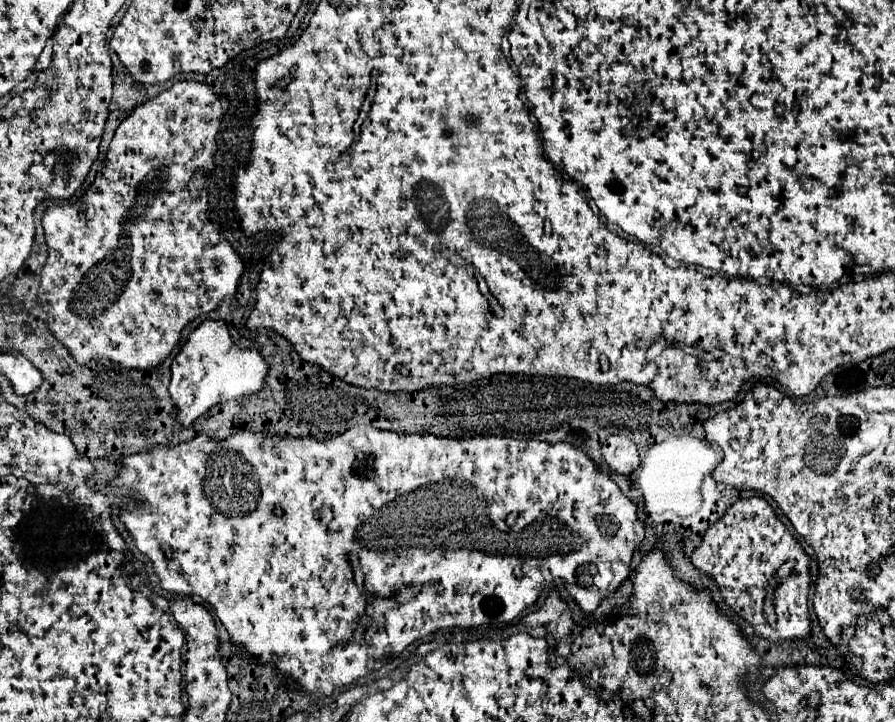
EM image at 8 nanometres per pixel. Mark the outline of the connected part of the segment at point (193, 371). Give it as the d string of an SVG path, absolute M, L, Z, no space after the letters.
M205 320L189 334L189 340L181 346L171 364L169 392L179 408L179 422L191 426L199 416L223 402L223 398L231 400L259 392L265 384L265 376L267 362L257 350L239 350L223 320Z

